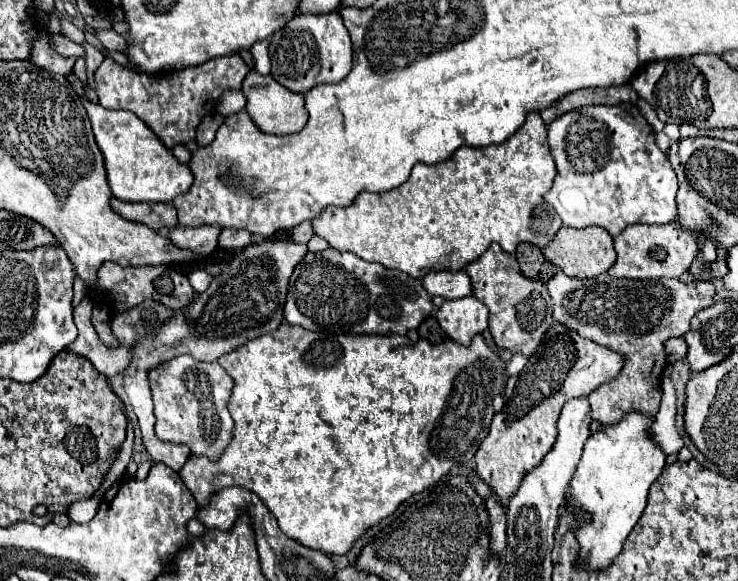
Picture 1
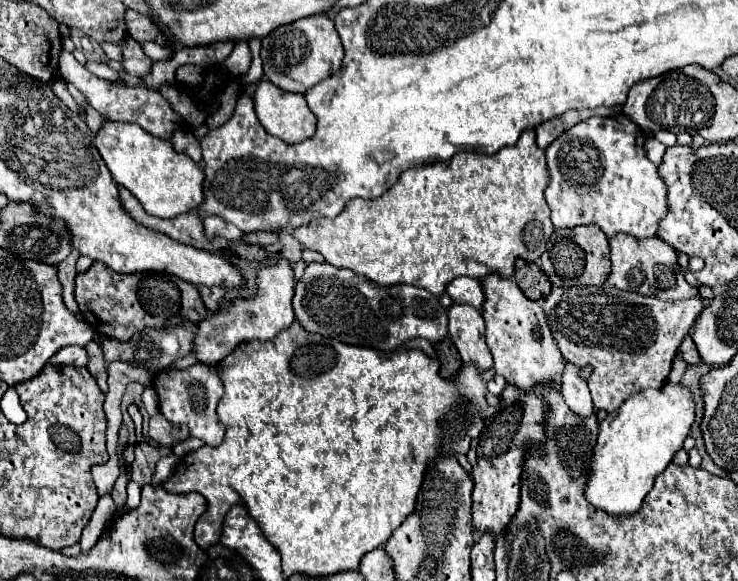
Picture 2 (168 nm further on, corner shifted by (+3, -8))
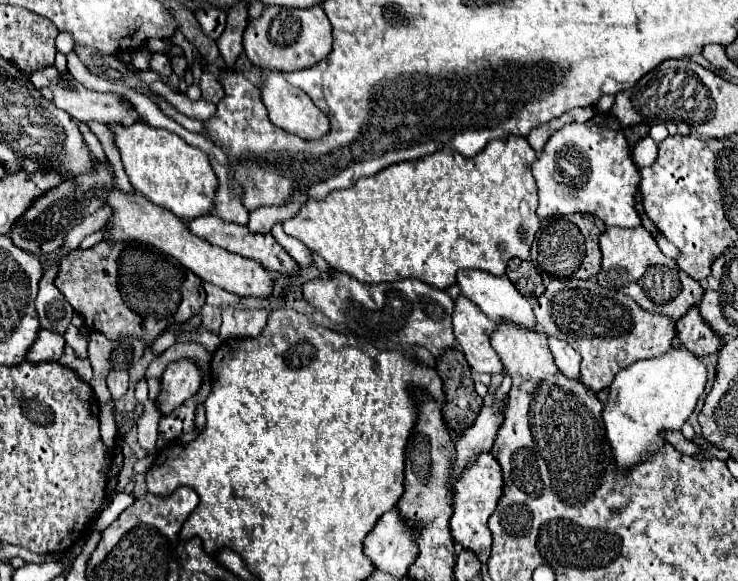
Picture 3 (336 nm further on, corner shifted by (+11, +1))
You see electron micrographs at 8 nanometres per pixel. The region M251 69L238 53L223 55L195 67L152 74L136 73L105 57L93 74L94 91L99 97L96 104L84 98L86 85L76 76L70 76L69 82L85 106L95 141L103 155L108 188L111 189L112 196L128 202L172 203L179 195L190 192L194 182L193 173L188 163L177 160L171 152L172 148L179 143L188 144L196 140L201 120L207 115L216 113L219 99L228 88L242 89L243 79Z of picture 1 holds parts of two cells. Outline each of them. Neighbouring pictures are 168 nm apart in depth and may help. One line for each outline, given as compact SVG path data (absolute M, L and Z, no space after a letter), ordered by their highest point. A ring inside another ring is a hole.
M238 53L223 55L195 67L152 74L136 73L105 57L93 74L94 91L99 105L135 113L168 149L172 149L179 143L196 140L201 120L216 113L219 99L228 88L242 89L243 79L251 69Z
M76 76L69 78L91 121L100 153L104 158L108 188L120 201L172 203L179 195L190 192L194 176L188 163L181 163L135 113L126 110L109 110L84 98L86 85Z

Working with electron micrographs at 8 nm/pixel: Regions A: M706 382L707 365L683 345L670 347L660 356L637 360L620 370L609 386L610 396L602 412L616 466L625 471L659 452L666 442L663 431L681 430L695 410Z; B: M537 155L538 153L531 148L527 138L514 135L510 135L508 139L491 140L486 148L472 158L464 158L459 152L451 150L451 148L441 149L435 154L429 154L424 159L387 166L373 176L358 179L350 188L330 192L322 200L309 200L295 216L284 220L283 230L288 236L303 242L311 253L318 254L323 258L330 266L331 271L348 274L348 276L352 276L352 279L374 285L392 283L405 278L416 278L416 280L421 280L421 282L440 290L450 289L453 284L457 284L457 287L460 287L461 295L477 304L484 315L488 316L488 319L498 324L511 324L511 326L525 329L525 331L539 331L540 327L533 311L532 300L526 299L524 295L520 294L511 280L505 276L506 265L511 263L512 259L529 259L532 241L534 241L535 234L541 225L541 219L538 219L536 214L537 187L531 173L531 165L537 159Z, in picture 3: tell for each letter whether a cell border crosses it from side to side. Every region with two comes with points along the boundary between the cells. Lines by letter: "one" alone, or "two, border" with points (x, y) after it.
A: one
B: two, border (504, 276), (493, 275), (476, 268), (463, 269), (456, 275), (457, 283)

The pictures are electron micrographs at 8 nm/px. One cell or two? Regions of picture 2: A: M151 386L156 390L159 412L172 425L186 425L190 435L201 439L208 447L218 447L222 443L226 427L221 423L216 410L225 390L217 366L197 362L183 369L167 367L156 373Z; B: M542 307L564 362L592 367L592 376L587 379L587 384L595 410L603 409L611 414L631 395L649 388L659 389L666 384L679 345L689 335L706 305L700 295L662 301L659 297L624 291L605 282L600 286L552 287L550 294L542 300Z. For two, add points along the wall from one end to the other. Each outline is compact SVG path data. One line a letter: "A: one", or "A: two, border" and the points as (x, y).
A: one
B: one

